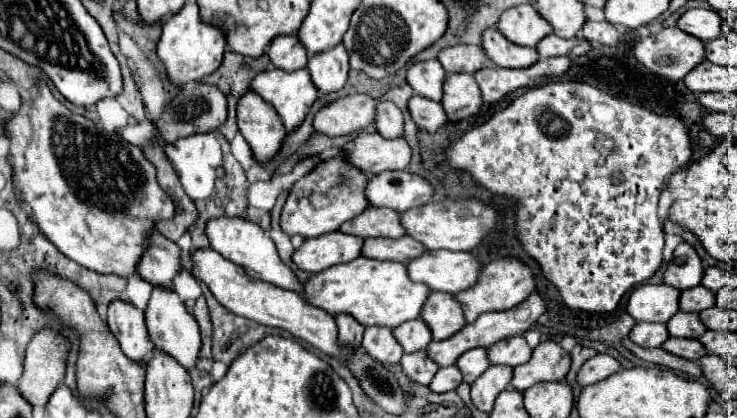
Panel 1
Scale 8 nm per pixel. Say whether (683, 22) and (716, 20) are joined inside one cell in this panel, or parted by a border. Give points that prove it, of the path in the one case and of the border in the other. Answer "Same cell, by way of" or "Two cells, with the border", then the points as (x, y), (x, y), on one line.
Same cell, by way of (697, 19)

